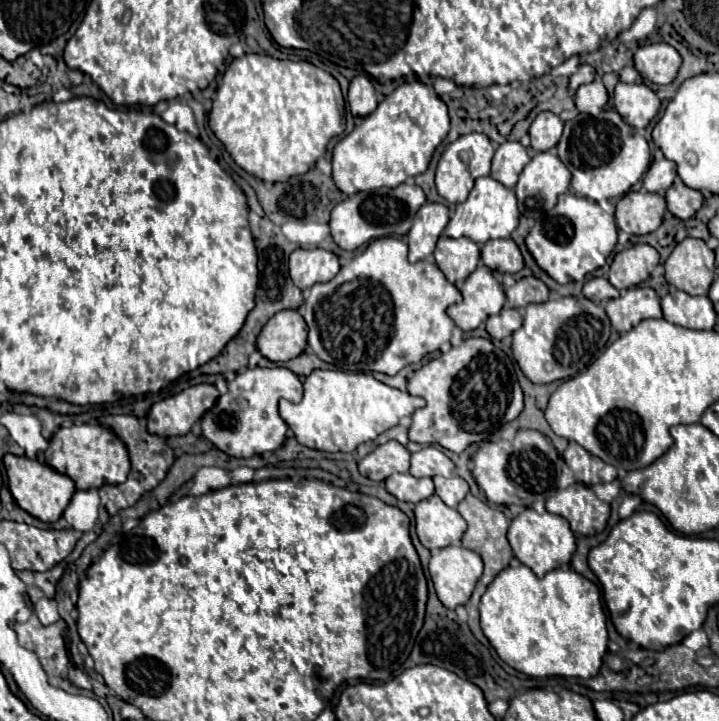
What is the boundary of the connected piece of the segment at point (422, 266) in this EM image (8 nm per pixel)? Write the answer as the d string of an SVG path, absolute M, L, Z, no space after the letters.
M374 239L366 251L354 257L350 265L342 267L332 281L318 283L310 289L310 295L304 301L308 345L322 361L338 367L340 371L378 371L396 375L406 365L420 363L426 353L438 351L444 343L450 341L454 321L448 317L446 307L462 301L462 293L444 277L434 261L424 259L418 263L408 263L406 255L408 245L404 239Z

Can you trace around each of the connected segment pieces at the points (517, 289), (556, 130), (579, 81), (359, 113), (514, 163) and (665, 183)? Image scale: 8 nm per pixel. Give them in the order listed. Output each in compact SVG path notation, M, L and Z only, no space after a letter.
M524 277L514 287L506 289L508 305L514 309L526 307L528 303L544 303L548 301L548 293L548 287L536 277Z
M544 111L540 113L532 125L530 125L530 137L532 137L532 149L534 151L550 151L556 147L556 143L562 137L564 123L558 115Z
M580 65L578 71L576 71L574 75L570 75L568 87L570 87L570 91L576 91L580 85L584 85L584 83L592 83L594 77L596 77L594 67L590 67L590 65Z
M356 75L350 81L348 103L350 103L350 111L354 117L366 117L368 113L372 113L376 109L376 105L378 105L376 89L366 75Z
M506 141L496 149L496 155L492 159L492 177L500 181L506 187L514 187L518 181L518 175L530 161L526 149L518 141Z
M656 159L644 175L644 189L650 193L664 193L676 177L676 163L668 159Z

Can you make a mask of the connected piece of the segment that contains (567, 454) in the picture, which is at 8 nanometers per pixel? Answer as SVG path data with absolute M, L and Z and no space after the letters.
M574 441L564 451L564 459L570 471L574 473L574 477L584 485L608 483L608 481L614 481L616 477L616 469L612 465L606 465L604 461L600 461L598 457L594 457Z

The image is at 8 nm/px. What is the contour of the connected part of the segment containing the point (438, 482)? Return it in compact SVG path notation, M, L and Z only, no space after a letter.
M434 477L434 485L436 485L436 495L448 505L448 507L456 507L468 493L468 483L458 477Z

